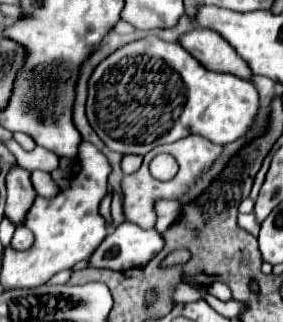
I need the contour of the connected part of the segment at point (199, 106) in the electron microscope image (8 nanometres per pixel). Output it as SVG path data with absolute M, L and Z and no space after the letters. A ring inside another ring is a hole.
M147 36L143 40L119 48L115 54L105 58L95 68L89 80L89 96L87 96L89 124L99 134L103 144L119 154L143 156L155 146L175 142L187 134L201 134L213 144L225 146L251 132L257 114L259 114L259 94L253 84L233 74L209 72L185 48L181 48L181 44L169 44L159 40L157 36Z

